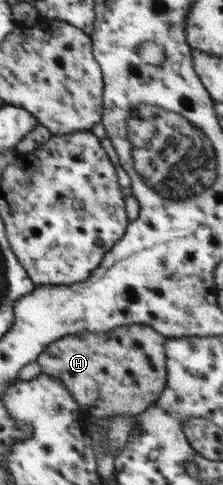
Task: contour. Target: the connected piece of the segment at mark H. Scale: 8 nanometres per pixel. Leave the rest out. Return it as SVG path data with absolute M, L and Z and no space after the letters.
M135 324L118 326L106 333L95 333L86 330L83 333L71 334L53 342L39 358L41 372L63 381L73 393L79 404L89 412L92 419L103 420L116 414L138 415L144 413L159 400L166 389L168 381L166 340L152 326Z

